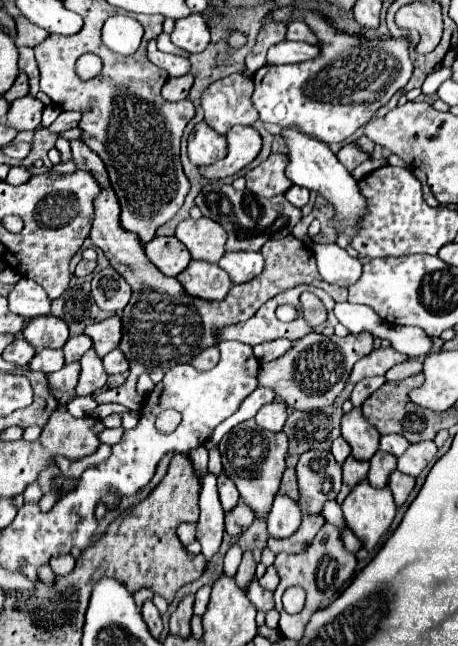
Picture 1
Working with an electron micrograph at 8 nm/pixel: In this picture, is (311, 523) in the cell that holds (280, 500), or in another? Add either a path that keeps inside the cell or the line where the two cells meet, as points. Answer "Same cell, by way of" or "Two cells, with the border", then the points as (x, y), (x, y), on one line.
Two cells, with the border (270, 537), (284, 539), (292, 536), (292, 534), (296, 532), (296, 530), (300, 527), (303, 513)

